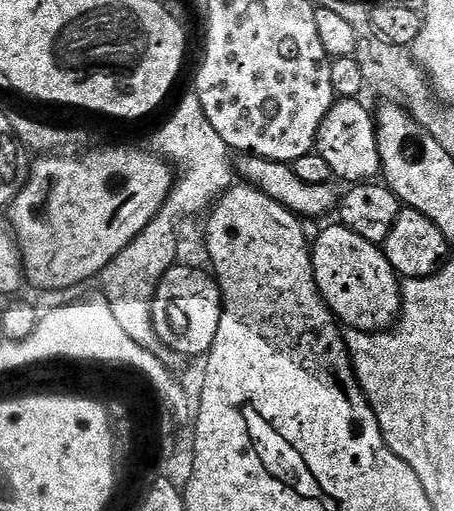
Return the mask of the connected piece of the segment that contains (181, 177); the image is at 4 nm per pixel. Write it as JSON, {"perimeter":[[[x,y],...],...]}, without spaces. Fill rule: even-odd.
{"perimeter":[[[189,91],[178,103],[177,110],[154,135],[151,149],[156,156],[167,160],[178,169],[172,191],[155,219],[107,265],[99,275],[99,282],[101,281],[103,289],[101,295],[114,312],[118,324],[122,325],[122,330],[138,343],[139,347],[156,355],[170,372],[180,373],[179,371],[191,365],[191,361],[190,358],[171,351],[159,339],[153,319],[154,293],[166,271],[176,264],[181,221],[201,212],[204,214],[212,208],[217,199],[233,187],[235,169],[234,166],[232,169],[229,163],[229,146],[220,139],[219,131],[211,127],[211,119],[207,119],[207,111],[203,111],[203,103],[199,103],[199,95],[195,91]]]}

